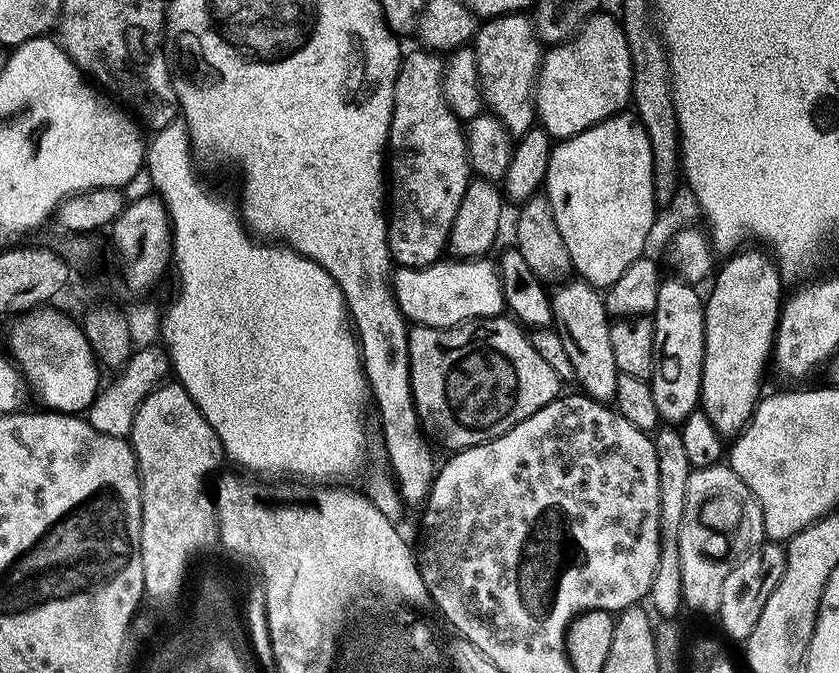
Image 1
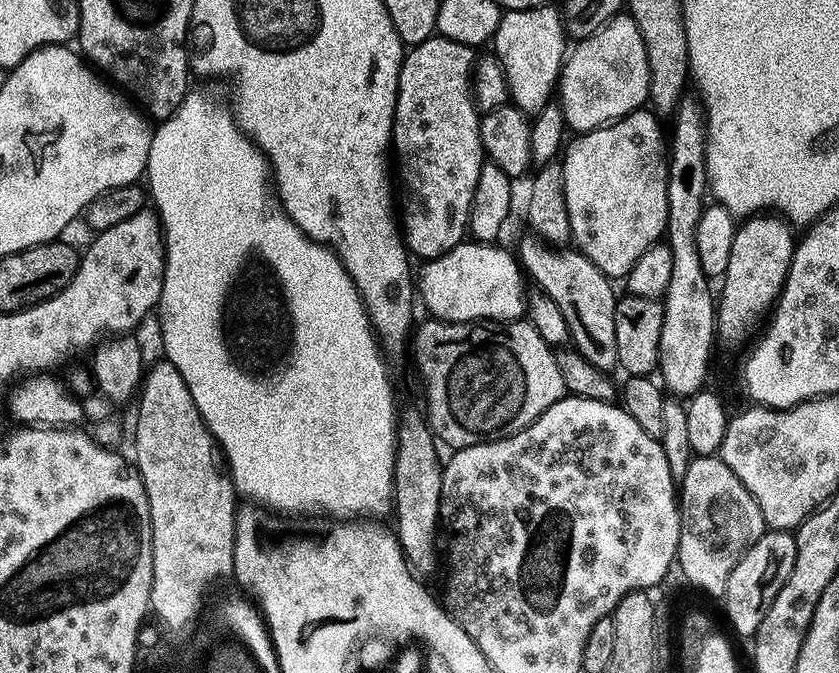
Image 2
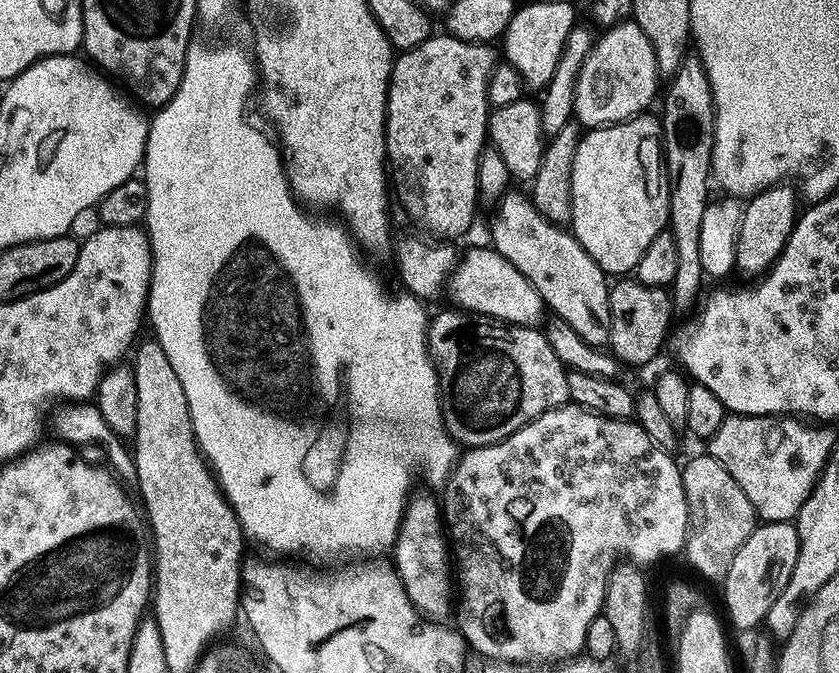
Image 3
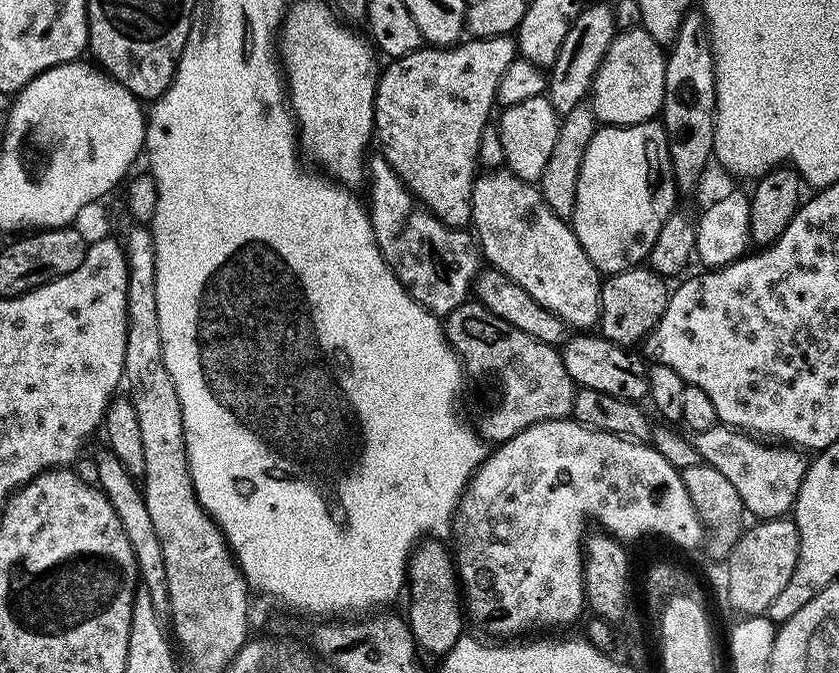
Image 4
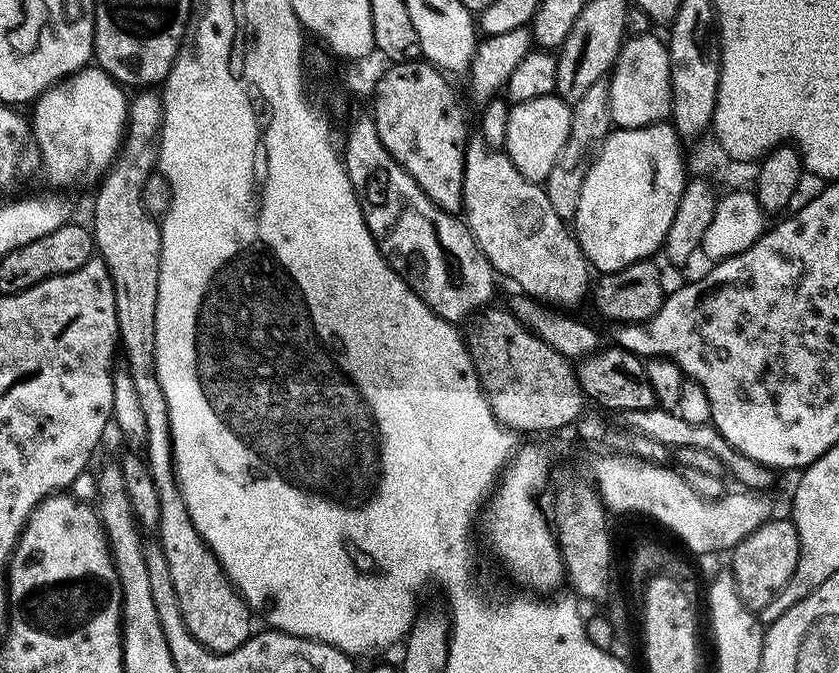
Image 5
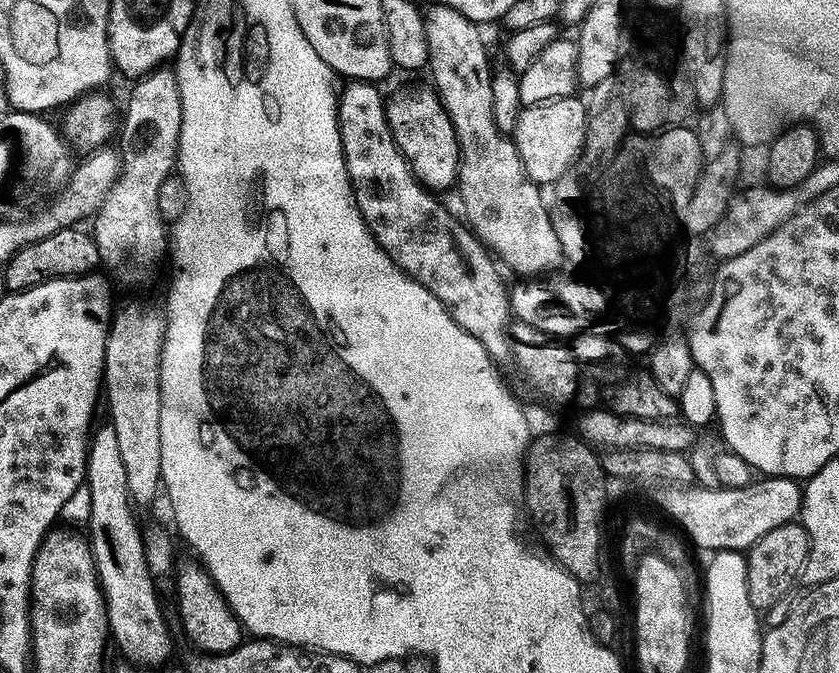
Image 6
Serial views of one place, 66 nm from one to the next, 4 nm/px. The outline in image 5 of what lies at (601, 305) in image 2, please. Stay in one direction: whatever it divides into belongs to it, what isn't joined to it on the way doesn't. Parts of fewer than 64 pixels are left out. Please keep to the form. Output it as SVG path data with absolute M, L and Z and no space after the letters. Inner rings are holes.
M481 138L469 139L468 149L464 152L464 206L463 219L474 234L480 249L492 263L492 269L501 277L513 280L525 295L535 299L547 300L546 297L564 306L574 306L586 300L591 289L588 282L590 265L570 231L561 213L550 206L550 198L544 193L543 187L518 174L518 166L510 162L507 152L499 148L486 146Z

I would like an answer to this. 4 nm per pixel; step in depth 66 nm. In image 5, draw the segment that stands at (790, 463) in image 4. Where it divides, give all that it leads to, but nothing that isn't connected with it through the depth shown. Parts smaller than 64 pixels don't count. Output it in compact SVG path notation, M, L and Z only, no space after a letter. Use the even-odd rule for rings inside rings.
M657 406L627 413L626 424L633 432L641 432L649 436L654 442L662 442L669 450L682 447L698 447L709 451L710 454L714 454L715 457L721 459L727 475L729 477L732 475L740 483L737 485L743 486L745 489L768 490L768 487L772 484L773 469L768 468L765 464L759 464L750 457L747 457L746 454L739 452L736 448L732 448L730 442L710 422L694 425L691 422L686 422L686 418L682 418L675 411L668 411Z

